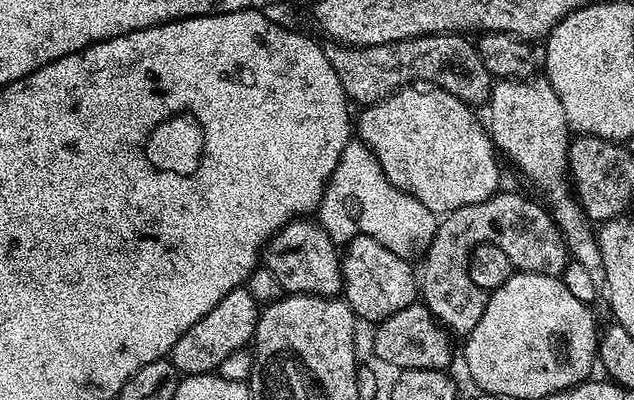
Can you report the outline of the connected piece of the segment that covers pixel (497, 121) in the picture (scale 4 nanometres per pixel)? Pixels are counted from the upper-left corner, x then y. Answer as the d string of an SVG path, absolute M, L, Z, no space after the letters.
M543 75L511 81L497 80L486 102L487 109L486 128L492 144L503 156L505 153L520 168L521 175L528 177L529 183L541 193L539 196L550 210L552 222L560 228L571 260L582 263L596 282L603 282L604 268L597 230L585 215L570 184L570 130L566 111L562 111L562 103L558 103L552 84Z

